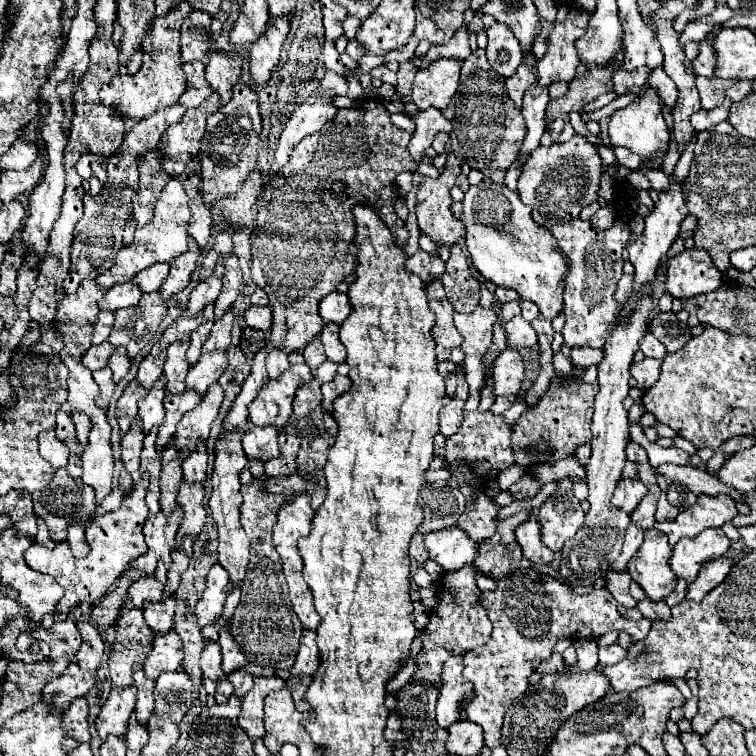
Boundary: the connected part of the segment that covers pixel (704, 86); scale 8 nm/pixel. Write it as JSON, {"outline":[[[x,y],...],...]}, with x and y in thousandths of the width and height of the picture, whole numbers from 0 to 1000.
{"outline":[[[921,103],[921,116],[926,122],[926,132],[929,132],[929,143],[931,146],[944,146],[955,138],[958,132],[958,122],[971,111],[974,106],[955,106],[955,103]]]}

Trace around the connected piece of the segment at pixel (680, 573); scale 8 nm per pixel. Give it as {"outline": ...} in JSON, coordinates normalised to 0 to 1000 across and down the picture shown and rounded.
{"outline":[[[934,698],[918,712],[899,712],[892,722],[886,738],[886,751],[897,765],[905,765],[910,772],[921,767],[923,754],[931,743],[952,738],[966,725],[966,714],[955,698]]]}

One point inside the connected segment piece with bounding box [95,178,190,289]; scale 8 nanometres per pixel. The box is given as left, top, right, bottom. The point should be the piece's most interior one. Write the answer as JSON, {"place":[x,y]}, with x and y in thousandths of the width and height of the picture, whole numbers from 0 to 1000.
{"place":[216,316]}

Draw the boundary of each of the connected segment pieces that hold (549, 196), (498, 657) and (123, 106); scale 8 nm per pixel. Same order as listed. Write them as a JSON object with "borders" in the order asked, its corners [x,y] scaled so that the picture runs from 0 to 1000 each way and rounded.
{"borders":[[[[762,177],[746,190],[730,190],[725,196],[714,193],[709,196],[709,201],[704,201],[685,238],[685,257],[693,270],[704,274],[705,291],[729,302],[738,292],[765,288],[765,280],[770,275],[791,265],[794,233],[796,209],[791,204],[791,196],[778,188],[775,180]]],[[[696,751],[696,754],[683,754],[677,762],[672,762],[672,767],[661,767],[656,772],[656,780],[648,783],[638,783],[635,786],[635,802],[646,810],[646,817],[651,823],[651,841],[648,847],[635,854],[627,857],[622,862],[614,862],[614,897],[619,897],[627,905],[627,923],[616,931],[616,944],[619,952],[635,958],[640,963],[640,981],[646,989],[653,989],[661,984],[661,963],[664,963],[664,950],[667,942],[672,939],[672,934],[680,929],[680,923],[690,921],[698,910],[698,894],[714,881],[714,876],[720,876],[722,870],[728,870],[728,865],[733,862],[733,854],[741,844],[791,844],[807,833],[825,833],[831,836],[836,844],[849,847],[861,832],[862,821],[849,817],[844,823],[825,817],[817,810],[817,799],[810,791],[810,786],[802,778],[794,780],[783,780],[775,788],[767,788],[762,783],[757,783],[749,772],[743,772],[741,767],[717,759],[706,751]]],[[[241,3],[233,13],[214,24],[204,24],[201,37],[196,48],[190,50],[190,58],[204,58],[204,71],[190,71],[188,87],[180,98],[167,98],[167,101],[151,101],[138,116],[132,119],[132,130],[138,138],[148,140],[161,156],[169,159],[188,159],[204,151],[212,143],[230,140],[238,130],[238,124],[246,116],[243,95],[238,90],[238,32],[249,21],[254,8],[249,3]]]]}

